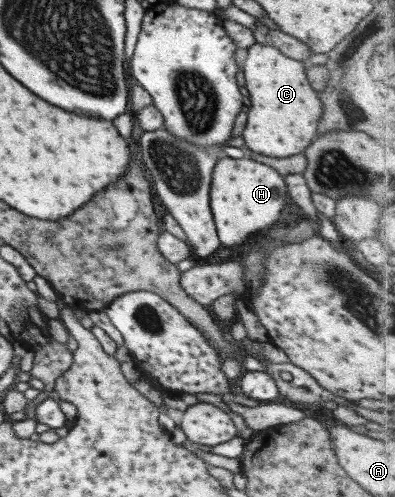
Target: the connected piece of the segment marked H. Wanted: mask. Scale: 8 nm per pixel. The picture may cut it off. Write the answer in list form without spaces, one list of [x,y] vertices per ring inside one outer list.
[[[221,159],[211,175],[209,207],[215,221],[215,231],[220,245],[236,253],[244,250],[245,243],[269,229],[281,215],[281,207],[287,201],[285,185],[281,177],[268,165],[259,165],[251,159]]]

